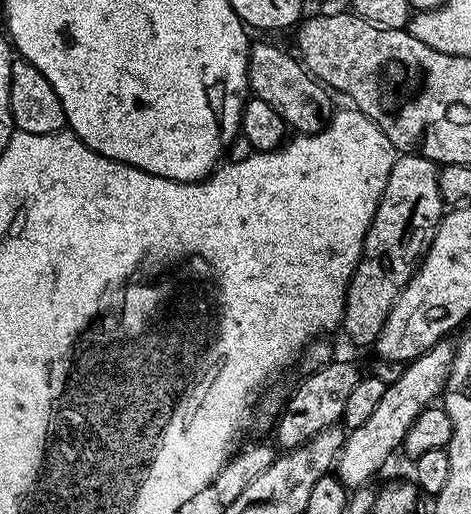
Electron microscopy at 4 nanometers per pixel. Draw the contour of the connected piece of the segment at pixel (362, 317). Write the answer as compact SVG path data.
M405 153L397 156L394 167L390 167L386 191L382 191L378 211L374 211L374 219L366 231L364 256L356 264L356 270L348 284L348 294L344 304L342 333L345 333L356 345L375 346L378 335L390 315L392 305L398 299L401 291L410 283L417 265L423 258L424 250L434 239L436 229L440 225L440 219L446 212L444 200L440 198L438 191L439 174L439 168L434 162L425 157L420 157L416 153Z

